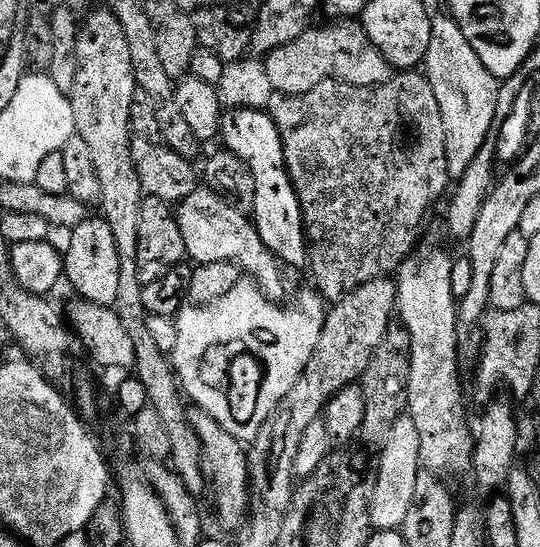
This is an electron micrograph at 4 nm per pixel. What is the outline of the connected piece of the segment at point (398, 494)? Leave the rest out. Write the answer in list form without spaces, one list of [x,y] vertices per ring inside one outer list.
[[[409,417],[398,419],[382,444],[382,454],[376,463],[370,504],[371,528],[379,531],[397,531],[401,528],[404,517],[408,517],[408,509],[412,509],[412,497],[416,497],[416,481],[421,467],[420,433]]]

